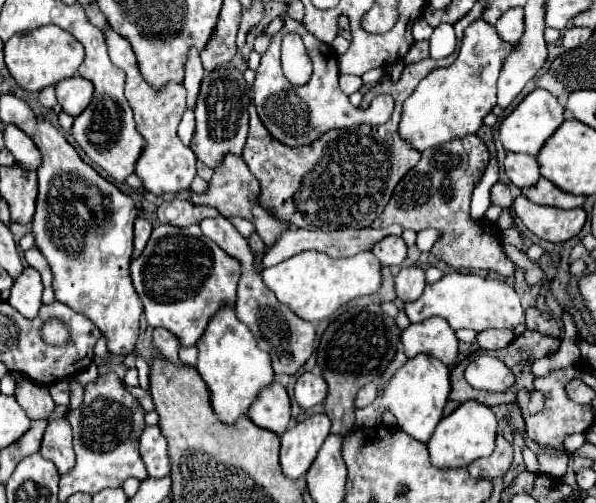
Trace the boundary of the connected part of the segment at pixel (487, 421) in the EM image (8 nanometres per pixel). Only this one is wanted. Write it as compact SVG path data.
M464 402L450 416L444 416L432 438L428 440L430 462L436 468L466 468L478 458L486 458L494 450L496 440L496 416L494 412L480 402Z

